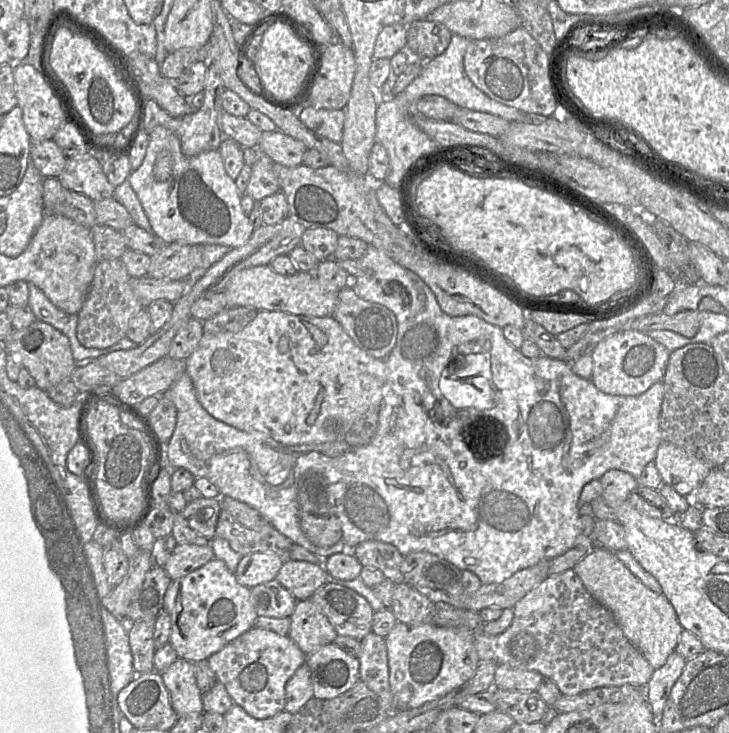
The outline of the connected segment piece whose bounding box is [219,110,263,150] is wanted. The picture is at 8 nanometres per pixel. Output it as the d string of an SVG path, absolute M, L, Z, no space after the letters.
M224 110L219 114L219 126L224 137L231 138L244 150L256 150L263 133L247 118L233 116Z

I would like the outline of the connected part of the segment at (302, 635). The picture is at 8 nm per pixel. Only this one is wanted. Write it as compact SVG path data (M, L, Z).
M310 598L296 602L290 619L287 636L304 654L311 654L333 643L338 635L322 610Z

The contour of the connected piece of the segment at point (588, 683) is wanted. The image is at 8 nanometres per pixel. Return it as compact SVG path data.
M573 568L548 576L515 604L513 612L512 623L501 634L474 633L479 662L489 660L497 665L538 672L551 679L565 696L576 696L600 687L646 687L654 673L650 663L625 637L612 613L591 596Z

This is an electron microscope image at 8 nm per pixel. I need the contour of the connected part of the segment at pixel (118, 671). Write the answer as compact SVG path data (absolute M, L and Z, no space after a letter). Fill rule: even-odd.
M105 606L101 609L105 629L113 699L136 676L129 642L129 623L115 617Z

